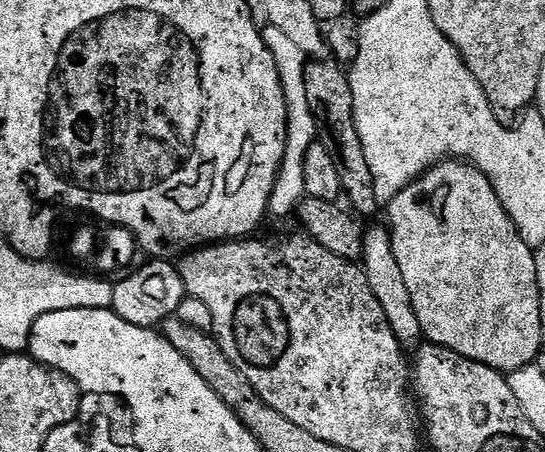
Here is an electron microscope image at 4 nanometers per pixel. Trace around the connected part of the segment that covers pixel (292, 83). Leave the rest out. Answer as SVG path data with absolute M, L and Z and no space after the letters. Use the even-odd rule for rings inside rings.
M268 25L263 33L265 44L271 52L275 54L275 63L279 69L279 75L283 81L283 91L287 100L287 154L283 157L283 167L279 170L279 179L275 182L275 191L271 194L272 215L276 214L279 218L287 218L298 211L301 203L307 194L307 185L305 184L305 168L303 159L305 157L305 148L312 145L314 134L317 134L315 117L311 115L309 100L305 94L305 72L309 61L307 53L291 39L281 32L281 28Z

